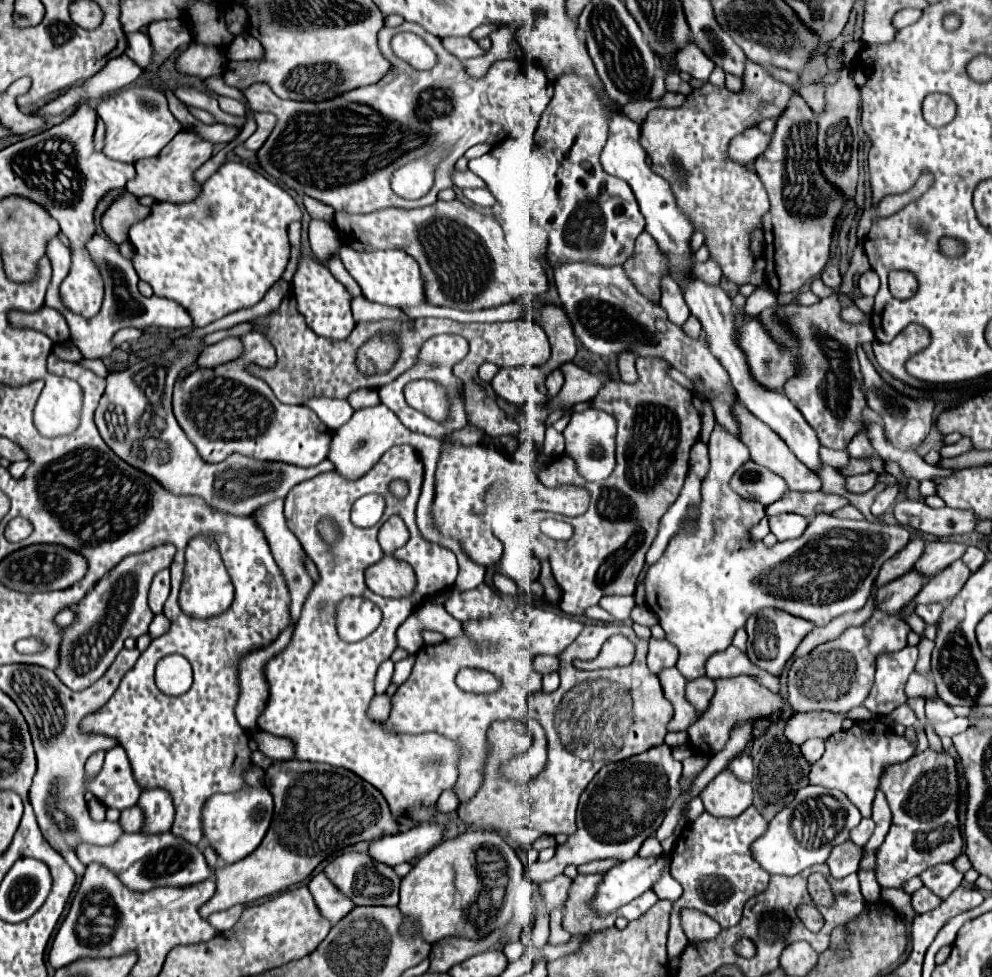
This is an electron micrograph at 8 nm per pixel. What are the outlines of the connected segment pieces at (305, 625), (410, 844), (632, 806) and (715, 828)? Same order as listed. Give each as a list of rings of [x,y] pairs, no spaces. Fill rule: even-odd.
[[[398,445],[386,451],[380,461],[356,481],[348,481],[336,475],[336,471],[320,473],[304,483],[298,483],[286,495],[286,525],[298,537],[304,552],[316,565],[320,577],[304,603],[298,623],[294,625],[290,645],[270,661],[270,701],[258,719],[262,731],[294,741],[296,759],[346,767],[374,785],[388,801],[394,817],[404,815],[412,807],[430,807],[438,801],[442,791],[452,789],[458,779],[456,759],[460,759],[460,747],[456,747],[456,743],[444,735],[396,735],[384,731],[380,723],[372,723],[366,717],[368,703],[374,697],[376,669],[382,661],[390,659],[392,651],[396,649],[396,629],[406,621],[406,617],[424,597],[432,597],[436,591],[450,589],[458,575],[456,555],[452,551],[446,551],[446,547],[428,543],[416,527],[414,509],[422,487],[422,477],[424,465],[416,455],[416,449],[410,445]],[[392,481],[404,481],[408,485],[408,495],[396,499],[390,493]],[[366,493],[380,493],[386,499],[386,511],[378,525],[360,529],[352,525],[350,509],[354,501]],[[390,515],[400,515],[410,531],[410,541],[394,551],[394,557],[410,563],[416,573],[418,585],[410,599],[384,599],[380,595],[374,595],[364,583],[366,567],[384,557],[376,535],[380,525],[388,521]],[[326,517],[332,517],[332,523],[340,533],[338,539],[330,545],[320,537],[317,530],[318,523]],[[348,595],[366,597],[382,611],[380,627],[358,643],[346,643],[336,633],[335,607],[340,599]]]
[[[436,821],[420,823],[408,831],[400,831],[396,835],[384,835],[372,841],[368,853],[380,863],[396,867],[398,863],[406,863],[426,855],[434,845],[442,841],[442,837],[444,837],[444,825]]]
[[[666,743],[624,761],[604,765],[582,793],[576,817],[576,835],[570,835],[568,841],[556,849],[556,855],[550,861],[530,863],[530,879],[542,883],[544,879],[560,875],[566,865],[578,867],[596,859],[612,857],[624,861],[634,857],[642,841],[656,833],[666,811],[678,797],[680,775],[682,763],[672,759]]]
[[[750,805],[742,815],[732,819],[702,813],[696,821],[688,823],[682,829],[682,835],[678,837],[672,851],[670,875],[682,885],[684,893],[678,901],[674,901],[670,913],[670,931],[666,943],[668,961],[680,955],[680,951],[688,943],[684,931],[680,929],[680,909],[690,907],[704,911],[714,921],[718,921],[720,927],[726,929],[740,923],[744,903],[768,887],[770,875],[752,859],[750,853],[752,841],[760,837],[766,831],[766,827],[768,821],[756,811],[754,805]]]

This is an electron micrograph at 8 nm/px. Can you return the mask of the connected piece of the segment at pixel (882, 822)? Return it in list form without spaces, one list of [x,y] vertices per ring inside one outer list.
[[[878,789],[876,791],[876,799],[874,799],[874,811],[872,811],[872,819],[876,823],[876,831],[874,835],[870,837],[868,845],[864,847],[866,851],[866,857],[860,861],[860,869],[872,869],[874,871],[874,855],[876,855],[876,849],[882,845],[888,829],[890,829],[890,807],[884,799],[884,793]]]

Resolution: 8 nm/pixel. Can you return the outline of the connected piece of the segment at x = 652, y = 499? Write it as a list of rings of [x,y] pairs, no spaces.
[[[636,359],[638,381],[624,383],[610,379],[600,387],[598,395],[592,399],[590,407],[610,413],[616,419],[616,467],[604,483],[588,483],[576,475],[576,465],[568,455],[560,455],[558,461],[550,461],[538,471],[538,479],[546,487],[556,487],[560,483],[582,485],[590,491],[590,509],[580,517],[564,517],[548,511],[538,511],[538,517],[558,517],[574,525],[574,537],[568,541],[550,541],[550,565],[558,587],[562,589],[560,609],[568,615],[582,615],[584,609],[598,605],[602,595],[632,595],[636,589],[636,581],[644,569],[644,557],[652,541],[656,539],[658,523],[668,507],[676,501],[680,493],[686,473],[688,473],[688,453],[700,435],[700,413],[692,405],[692,393],[678,385],[668,375],[668,363],[664,359]]]

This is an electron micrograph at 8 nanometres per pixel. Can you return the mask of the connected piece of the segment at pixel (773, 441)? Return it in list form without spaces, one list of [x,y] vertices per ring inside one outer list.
[[[736,399],[736,403],[732,403],[732,411],[736,411],[736,421],[740,423],[740,439],[748,445],[750,449],[750,459],[762,467],[768,467],[770,471],[774,471],[776,475],[780,475],[788,487],[792,491],[818,491],[820,489],[820,479],[818,475],[812,475],[812,471],[808,471],[808,467],[804,467],[794,453],[788,449],[788,445],[760,419],[756,419],[744,405],[740,405],[740,401]]]

